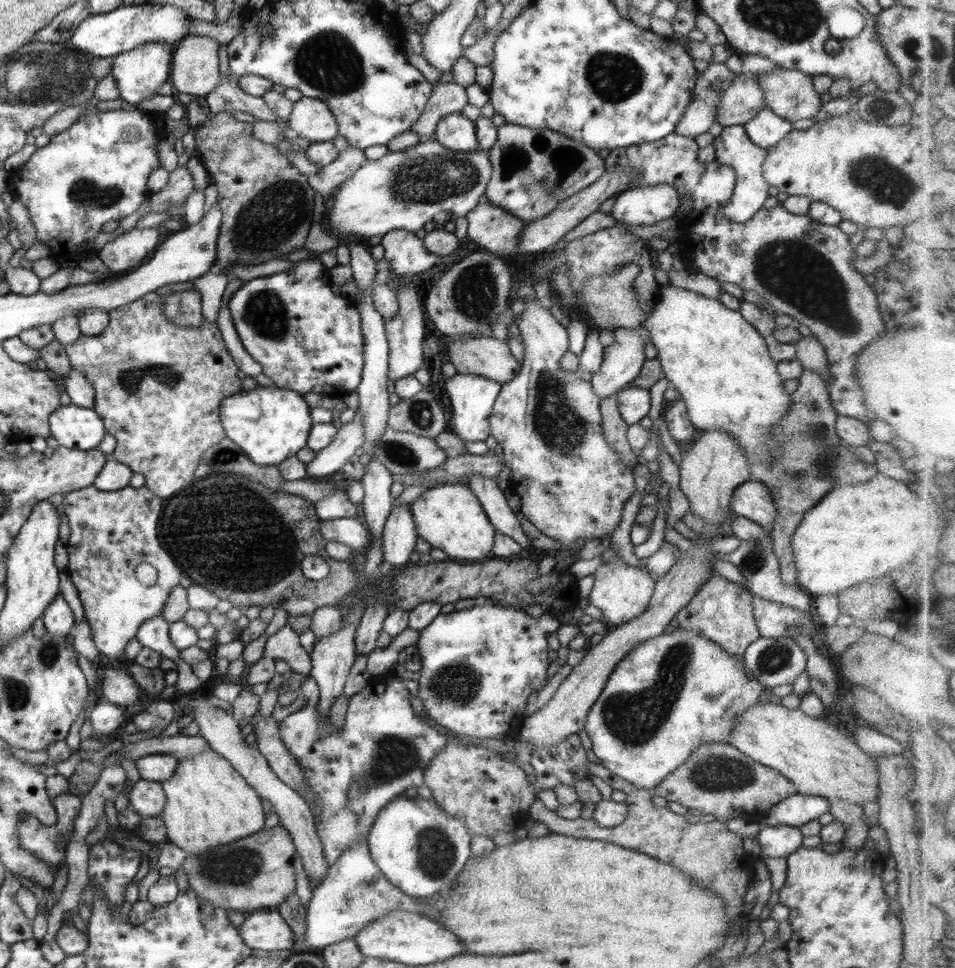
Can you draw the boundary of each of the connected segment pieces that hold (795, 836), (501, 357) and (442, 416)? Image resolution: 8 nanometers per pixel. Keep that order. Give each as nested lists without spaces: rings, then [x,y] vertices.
[[[762,824],[755,837],[762,850],[757,860],[761,860],[763,863],[768,858],[786,859],[792,851],[798,850],[803,846],[803,836],[799,827]]]
[[[459,336],[448,344],[448,357],[459,374],[477,375],[504,385],[518,377],[521,363],[512,356],[506,340],[500,341],[494,336]]]
[[[423,388],[418,394],[389,408],[388,427],[435,439],[448,430],[446,412],[432,392]]]

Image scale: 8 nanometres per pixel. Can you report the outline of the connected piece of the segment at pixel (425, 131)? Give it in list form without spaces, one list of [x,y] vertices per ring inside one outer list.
[[[454,82],[438,83],[422,112],[422,116],[412,126],[412,132],[422,139],[428,139],[435,133],[438,122],[448,114],[462,113],[469,104],[464,87]]]

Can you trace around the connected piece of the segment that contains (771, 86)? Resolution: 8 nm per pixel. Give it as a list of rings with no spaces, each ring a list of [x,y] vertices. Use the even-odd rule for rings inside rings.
[[[776,67],[773,71],[762,72],[754,76],[764,92],[764,104],[774,114],[788,120],[790,123],[802,119],[812,119],[822,109],[821,94],[814,90],[813,77],[797,70]]]

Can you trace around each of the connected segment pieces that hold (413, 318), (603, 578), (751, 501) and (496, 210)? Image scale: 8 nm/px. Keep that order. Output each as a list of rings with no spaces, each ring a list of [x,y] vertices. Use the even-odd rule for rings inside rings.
[[[407,281],[399,283],[397,301],[399,309],[396,316],[385,321],[386,336],[389,342],[389,372],[388,379],[396,383],[398,379],[405,378],[414,373],[424,364],[424,311],[416,291],[416,285]]]
[[[610,557],[604,559],[594,572],[594,588],[588,596],[588,600],[590,605],[594,605],[602,611],[604,624],[613,624],[618,627],[640,617],[644,610],[648,609],[657,582],[654,576],[648,574],[646,568],[642,568],[643,566],[636,567],[622,563],[610,568],[608,561],[610,562]]]
[[[756,480],[744,481],[731,498],[731,509],[734,516],[744,517],[763,527],[775,522],[777,508],[771,495],[772,488]]]
[[[488,200],[479,202],[478,206],[475,206],[465,217],[468,220],[467,238],[470,238],[472,242],[475,242],[484,250],[488,250],[496,256],[516,256],[521,252],[516,243],[518,243],[520,233],[526,227],[527,222],[525,220],[512,216],[502,207],[492,204]]]

